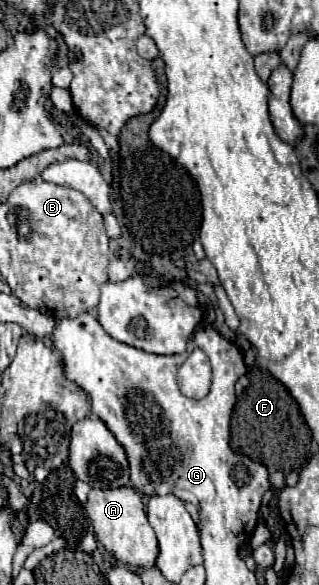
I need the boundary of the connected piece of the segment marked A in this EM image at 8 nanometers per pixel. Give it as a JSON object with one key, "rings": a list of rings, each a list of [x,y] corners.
{"rings":[[[125,486],[119,490],[91,490],[89,500],[85,504],[85,512],[95,528],[95,538],[105,546],[105,550],[125,566],[141,566],[141,568],[153,568],[159,546],[155,538],[155,530],[147,522],[147,514],[143,508],[141,496]]]}

